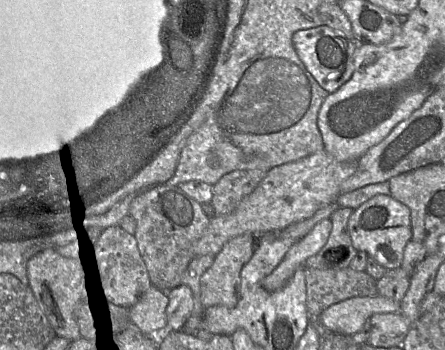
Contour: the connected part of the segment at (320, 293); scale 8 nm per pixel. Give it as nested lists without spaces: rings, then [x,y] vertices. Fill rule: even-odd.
[[[305,268],[306,307],[309,316],[320,316],[329,306],[354,298],[378,294],[377,280],[365,271]]]

